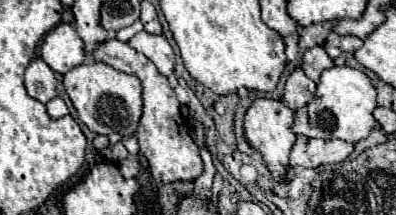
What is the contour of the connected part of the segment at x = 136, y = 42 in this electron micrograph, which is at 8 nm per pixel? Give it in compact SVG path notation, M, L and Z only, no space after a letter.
M140 31L130 39L128 45L134 47L138 53L146 55L164 77L168 77L174 71L174 63L176 63L174 49L170 47L164 35L150 35L146 31Z

